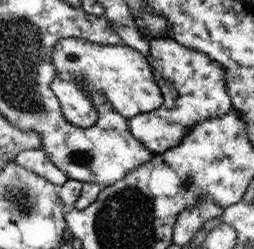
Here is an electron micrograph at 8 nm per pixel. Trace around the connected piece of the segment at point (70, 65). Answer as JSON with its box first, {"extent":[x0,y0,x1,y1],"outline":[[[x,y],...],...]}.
{"extent":[52,38,164,129],"outline":[[[65,38],[53,50],[53,64],[57,76],[52,89],[60,99],[65,118],[73,126],[90,129],[99,119],[99,113],[88,92],[82,90],[82,82],[84,86],[90,86],[92,90],[104,94],[110,106],[114,106],[114,110],[126,119],[150,113],[160,108],[164,102],[162,91],[154,80],[152,67],[146,56],[128,44],[108,46],[84,38]]]}

